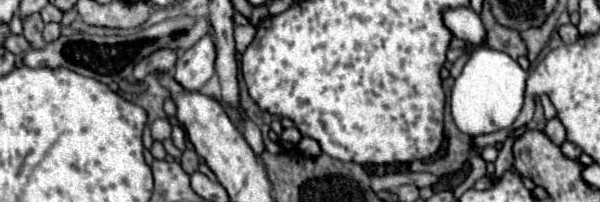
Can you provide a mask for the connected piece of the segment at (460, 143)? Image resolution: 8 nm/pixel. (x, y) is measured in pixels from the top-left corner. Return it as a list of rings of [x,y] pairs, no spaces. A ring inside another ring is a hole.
[[[446,112],[446,120],[444,120],[444,136],[448,140],[448,146],[446,146],[448,154],[444,154],[440,158],[434,158],[434,160],[414,160],[414,162],[410,162],[410,170],[432,172],[436,176],[444,176],[444,174],[460,170],[462,164],[470,156],[472,138],[464,136],[464,132],[460,132],[456,128],[456,124],[450,120],[448,112]]]

